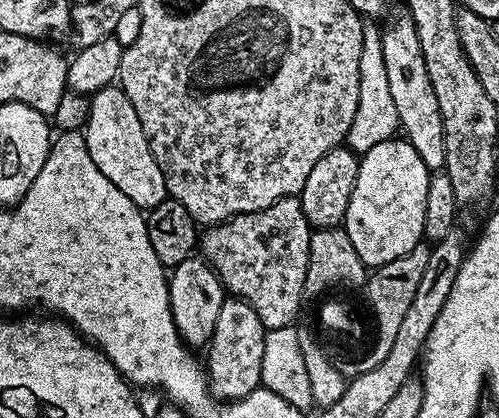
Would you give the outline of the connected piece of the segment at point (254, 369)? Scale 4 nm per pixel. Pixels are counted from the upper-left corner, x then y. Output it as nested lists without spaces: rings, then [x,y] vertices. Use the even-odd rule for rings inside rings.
[[[228,298],[224,306],[220,306],[220,315],[216,318],[216,330],[212,330],[212,338],[205,353],[206,360],[204,356],[204,371],[208,387],[211,394],[219,401],[240,400],[260,387],[266,331],[267,328],[260,322],[256,310],[252,310],[248,302]]]

